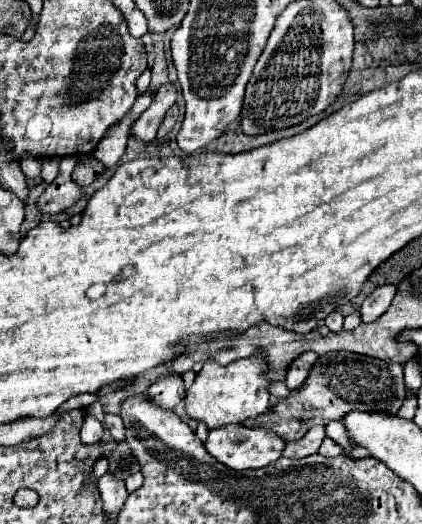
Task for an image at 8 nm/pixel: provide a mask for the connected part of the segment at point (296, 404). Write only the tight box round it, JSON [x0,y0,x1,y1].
[250,352,406,442]

